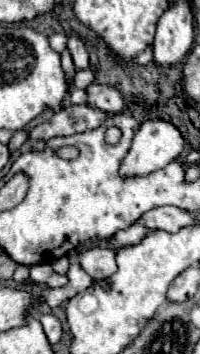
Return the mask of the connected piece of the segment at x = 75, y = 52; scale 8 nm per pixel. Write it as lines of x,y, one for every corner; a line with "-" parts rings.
76,36
68,38
68,52
70,52
72,60
74,60
76,70
86,70
88,68
88,52
86,52
84,44

